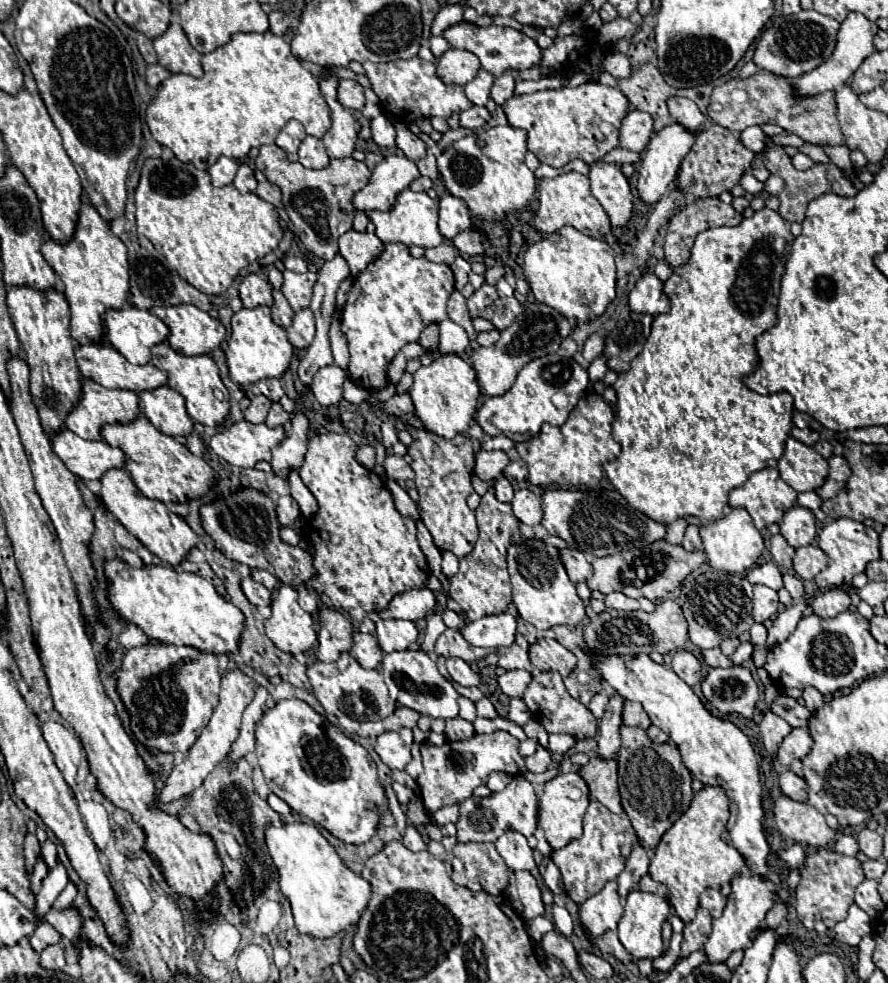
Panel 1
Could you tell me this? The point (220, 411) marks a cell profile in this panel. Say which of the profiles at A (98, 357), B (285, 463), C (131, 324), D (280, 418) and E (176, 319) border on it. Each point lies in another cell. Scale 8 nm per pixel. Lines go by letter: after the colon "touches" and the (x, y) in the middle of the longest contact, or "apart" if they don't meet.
A: touches (160, 369)
B: apart
C: touches (154, 346)
D: apart
E: touches (185, 353)

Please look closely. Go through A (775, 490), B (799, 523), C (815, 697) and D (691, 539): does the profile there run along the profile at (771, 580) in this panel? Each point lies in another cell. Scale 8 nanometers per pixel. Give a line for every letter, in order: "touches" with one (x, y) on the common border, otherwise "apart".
A: apart
B: apart
C: apart
D: apart

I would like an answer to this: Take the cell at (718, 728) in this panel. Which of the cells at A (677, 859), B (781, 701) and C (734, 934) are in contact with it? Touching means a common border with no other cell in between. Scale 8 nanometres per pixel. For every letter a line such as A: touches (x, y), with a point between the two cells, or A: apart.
A: touches (727, 821)
B: apart
C: touches (761, 877)

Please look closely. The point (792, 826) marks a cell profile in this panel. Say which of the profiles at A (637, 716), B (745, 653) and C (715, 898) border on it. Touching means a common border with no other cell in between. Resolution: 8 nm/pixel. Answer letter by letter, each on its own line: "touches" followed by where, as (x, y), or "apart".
A: apart
B: apart
C: apart

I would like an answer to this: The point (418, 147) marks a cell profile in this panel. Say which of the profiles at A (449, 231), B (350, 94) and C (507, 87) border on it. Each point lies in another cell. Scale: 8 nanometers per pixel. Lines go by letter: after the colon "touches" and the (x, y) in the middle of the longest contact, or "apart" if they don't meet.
A: apart
B: apart
C: apart

